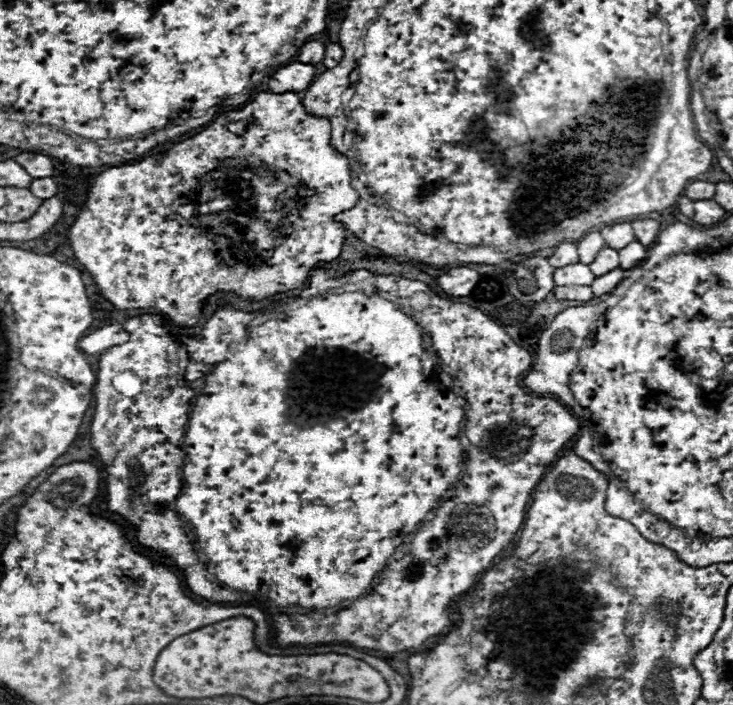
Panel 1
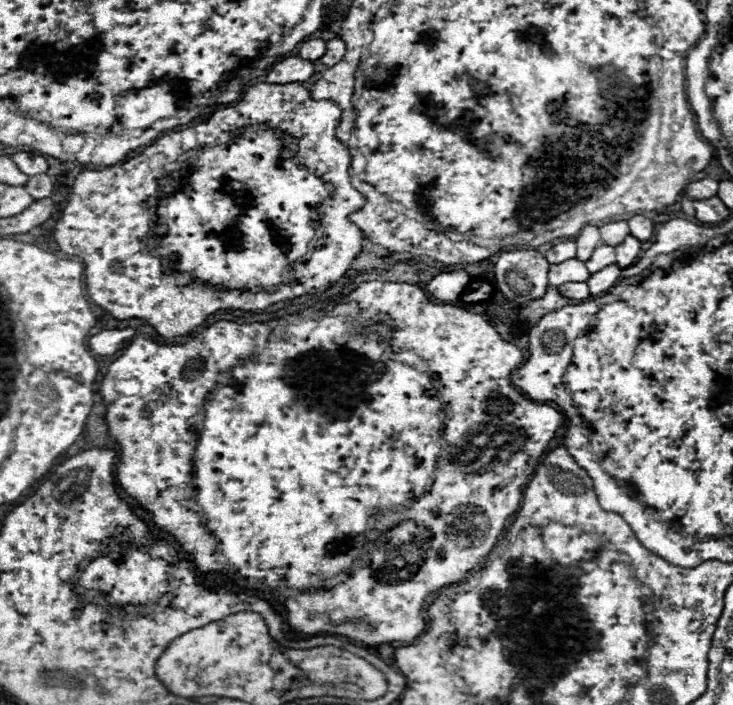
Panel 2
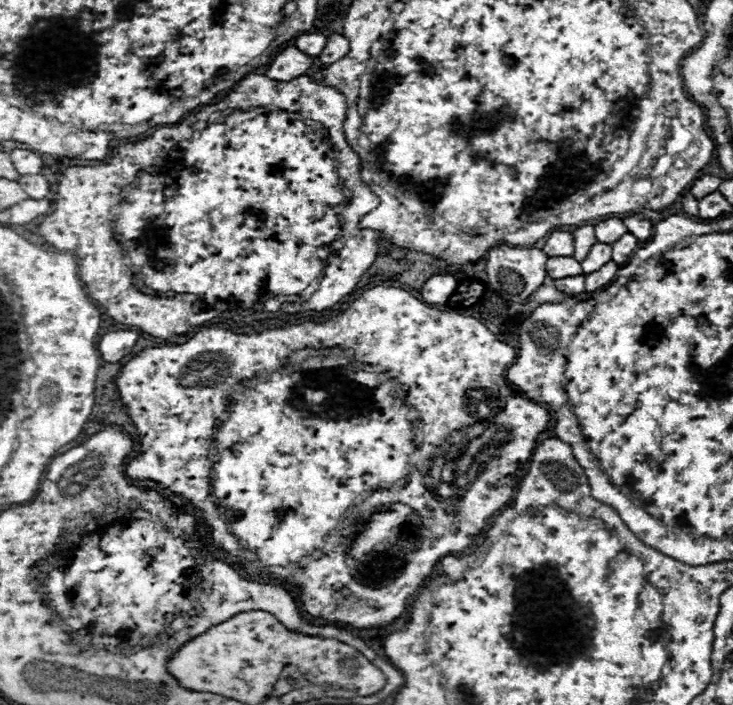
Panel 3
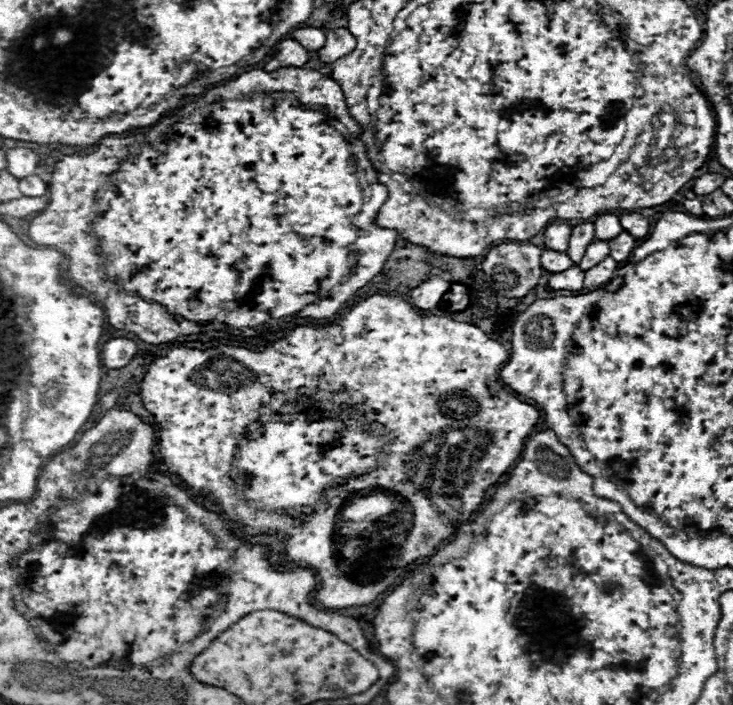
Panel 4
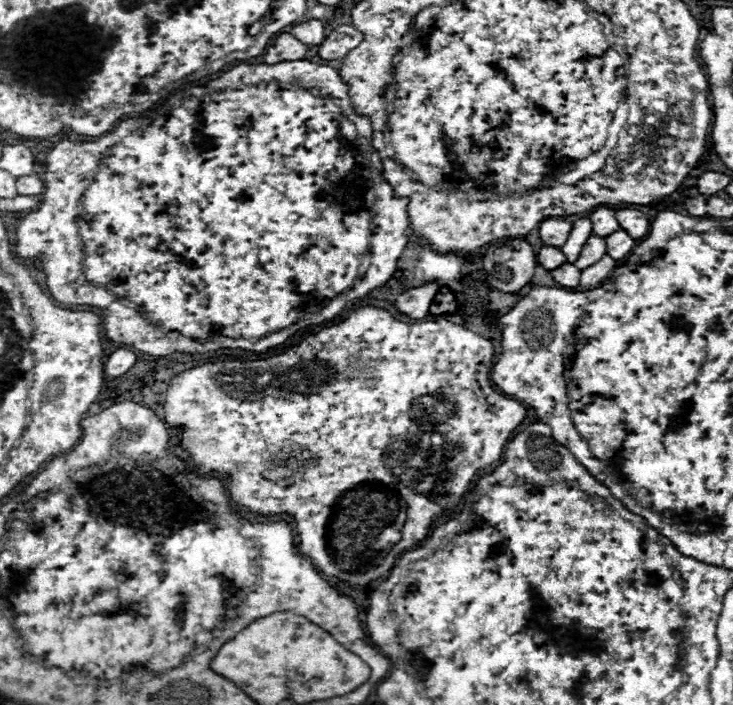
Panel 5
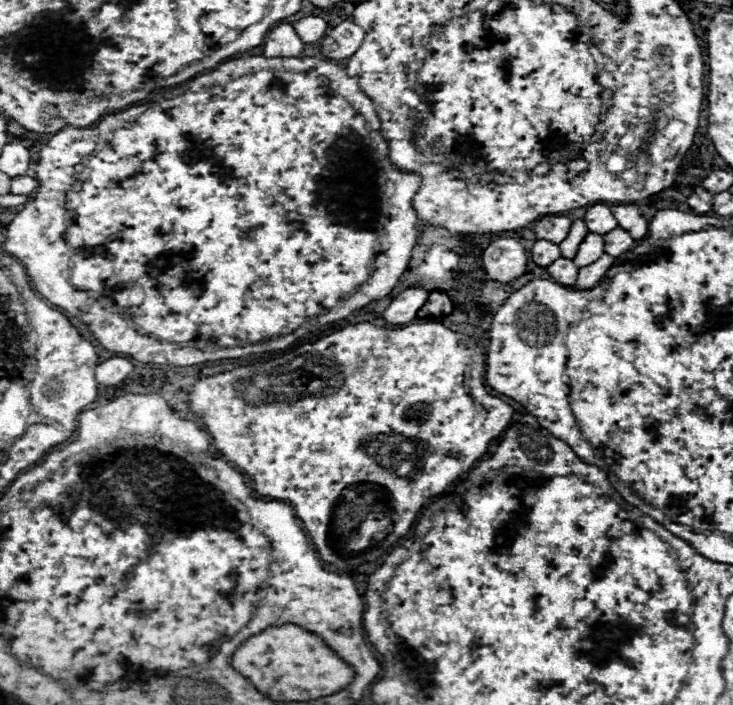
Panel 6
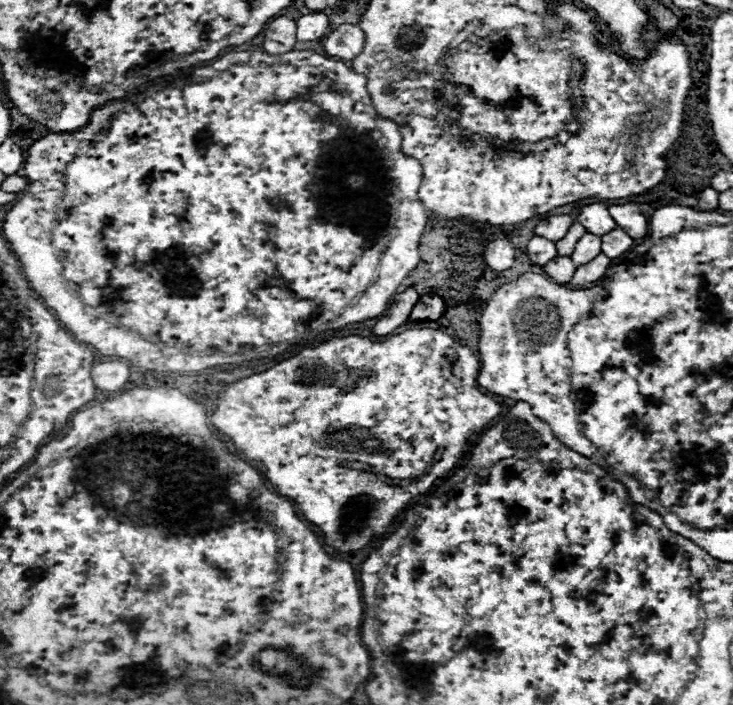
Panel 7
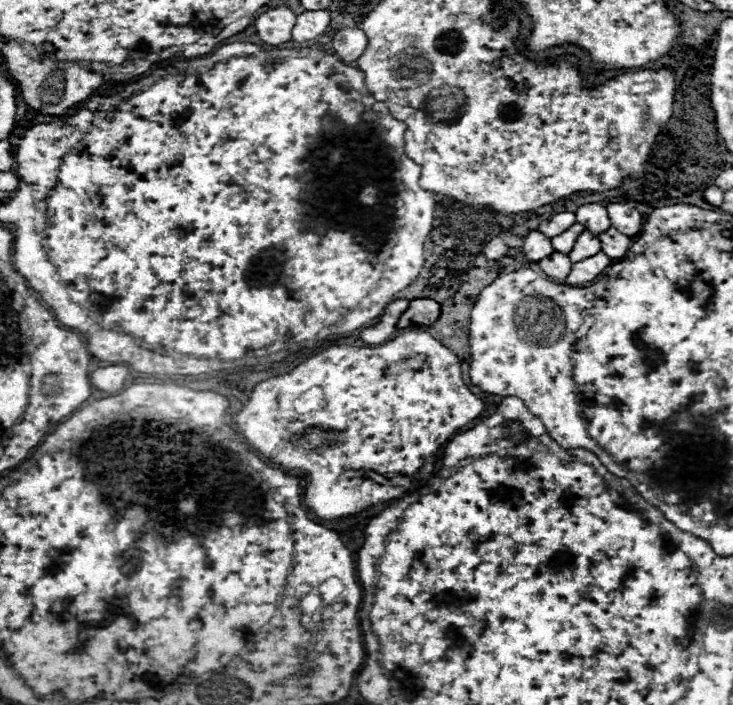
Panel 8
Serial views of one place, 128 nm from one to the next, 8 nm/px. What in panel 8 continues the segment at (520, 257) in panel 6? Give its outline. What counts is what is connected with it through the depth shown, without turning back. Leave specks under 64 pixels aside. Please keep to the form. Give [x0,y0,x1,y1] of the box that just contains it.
[484,238,508,260]

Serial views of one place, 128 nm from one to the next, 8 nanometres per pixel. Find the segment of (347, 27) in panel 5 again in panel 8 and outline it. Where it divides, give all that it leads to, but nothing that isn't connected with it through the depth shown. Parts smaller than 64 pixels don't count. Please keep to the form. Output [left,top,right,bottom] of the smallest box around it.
[332,28,368,62]

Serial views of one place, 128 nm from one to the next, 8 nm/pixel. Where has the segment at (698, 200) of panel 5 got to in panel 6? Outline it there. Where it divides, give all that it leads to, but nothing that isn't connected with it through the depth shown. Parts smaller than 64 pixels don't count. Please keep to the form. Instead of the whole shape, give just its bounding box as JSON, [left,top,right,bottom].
[688,192,712,214]

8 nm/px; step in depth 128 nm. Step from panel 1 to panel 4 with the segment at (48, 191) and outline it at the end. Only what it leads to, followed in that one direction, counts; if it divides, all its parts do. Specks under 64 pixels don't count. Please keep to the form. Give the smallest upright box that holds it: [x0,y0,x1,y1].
[20,176,46,198]

